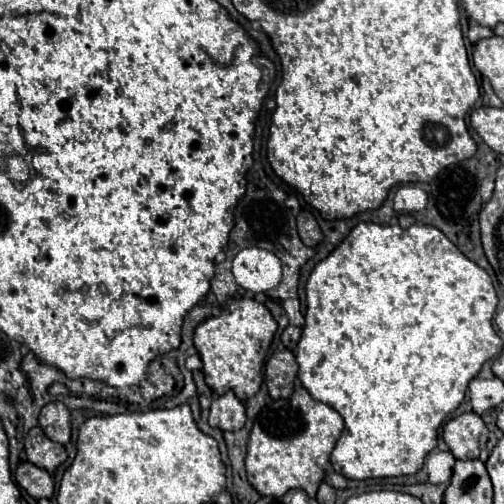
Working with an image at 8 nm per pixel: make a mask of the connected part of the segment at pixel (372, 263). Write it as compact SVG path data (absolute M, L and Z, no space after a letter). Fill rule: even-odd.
M358 223L348 237L326 257L322 259L308 277L306 283L306 323L302 329L302 339L296 349L296 361L300 365L298 379L304 389L320 403L336 409L346 425L348 433L342 433L332 455L330 463L336 473L348 479L380 479L380 477L400 477L414 475L422 469L426 455L436 447L438 429L446 415L456 411L464 401L470 379L474 379L480 367L494 355L502 351L502 339L496 335L492 327L492 317L498 305L496 289L492 285L490 275L470 261L440 229L432 225L412 225L410 229L402 229L398 225L378 225L378 223Z

